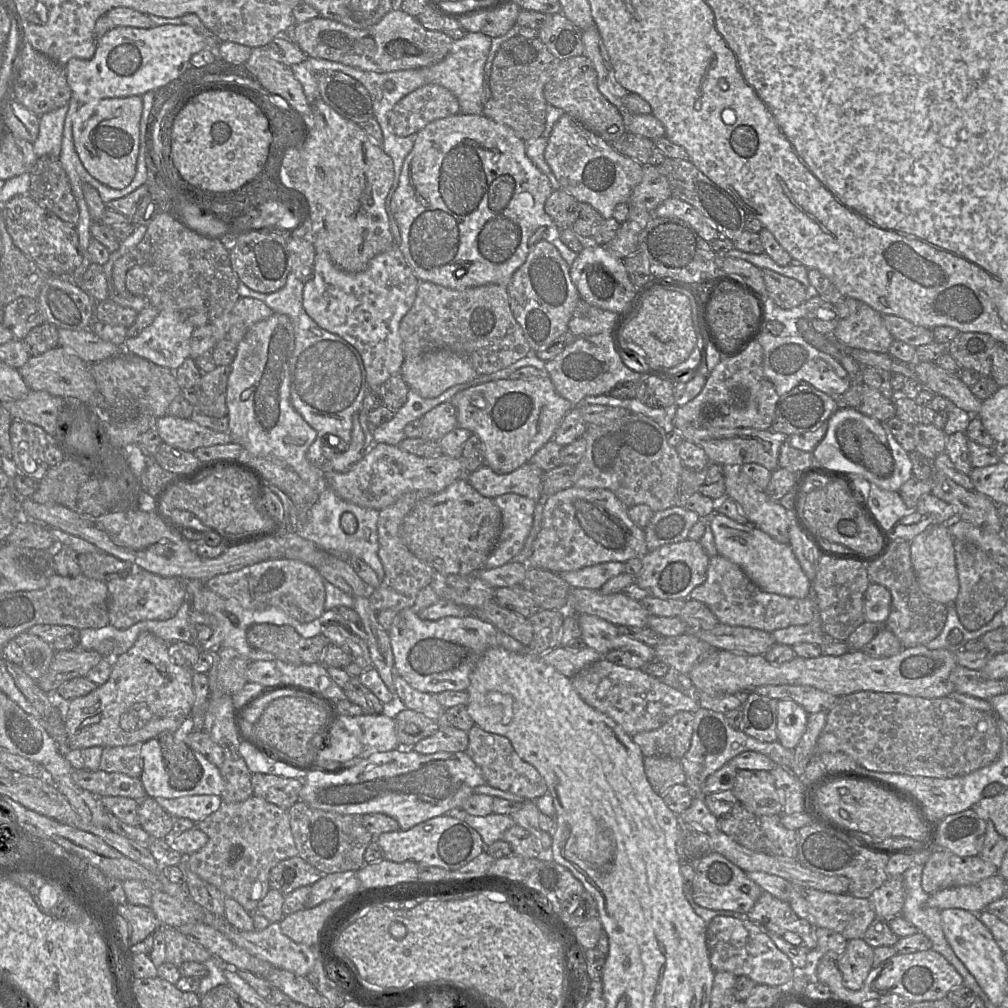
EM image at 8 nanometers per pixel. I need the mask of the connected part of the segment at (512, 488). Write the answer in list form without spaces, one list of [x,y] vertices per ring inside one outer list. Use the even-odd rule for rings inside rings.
[[[526,463],[508,474],[497,474],[487,465],[483,465],[464,478],[484,497],[495,499],[503,494],[513,493],[538,503],[544,497],[544,473],[532,463]]]

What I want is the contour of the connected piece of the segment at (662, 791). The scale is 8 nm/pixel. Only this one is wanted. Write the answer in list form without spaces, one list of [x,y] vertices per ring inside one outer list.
[[[668,756],[644,757],[644,771],[654,792],[662,798],[674,785],[685,783],[680,761]]]

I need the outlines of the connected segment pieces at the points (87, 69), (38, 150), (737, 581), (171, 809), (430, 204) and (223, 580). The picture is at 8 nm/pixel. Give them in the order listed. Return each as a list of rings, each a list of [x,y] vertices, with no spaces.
[[[166,24],[151,28],[136,28],[130,26],[115,26],[97,40],[95,54],[90,59],[71,58],[65,65],[68,85],[81,103],[103,98],[122,98],[142,96],[148,91],[177,79],[190,67],[193,54],[210,48],[205,37],[185,24]]]
[[[69,103],[39,117],[39,134],[33,143],[34,153],[38,158],[44,155],[60,156],[68,108]]]
[[[719,554],[710,558],[706,580],[692,590],[689,598],[704,603],[721,624],[750,627],[769,633],[789,626],[808,625],[815,613],[815,600],[808,596],[794,598],[764,592],[738,565]]]
[[[192,795],[179,798],[154,798],[172,817],[183,817],[198,823],[216,812],[222,803],[218,795]]]
[[[458,113],[434,120],[417,132],[414,146],[403,162],[398,188],[390,202],[390,208],[401,234],[400,250],[412,272],[420,281],[433,282],[455,290],[487,284],[508,287],[515,271],[525,262],[534,245],[543,239],[543,233],[553,223],[544,208],[552,191],[547,176],[527,156],[526,142],[519,138],[510,127],[495,122],[483,114]]]
[[[297,559],[265,560],[237,571],[217,575],[205,584],[217,595],[237,600],[243,608],[264,610],[277,607],[301,623],[312,622],[325,611],[324,579],[314,567]]]

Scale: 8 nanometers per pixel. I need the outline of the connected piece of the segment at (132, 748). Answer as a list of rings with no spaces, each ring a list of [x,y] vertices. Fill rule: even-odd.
[[[144,742],[128,746],[103,748],[99,769],[109,773],[123,773],[133,778],[140,778],[143,770],[141,749]]]

